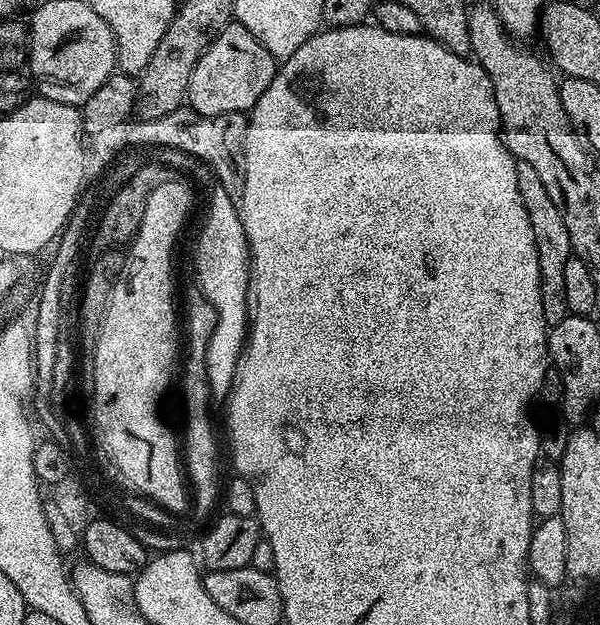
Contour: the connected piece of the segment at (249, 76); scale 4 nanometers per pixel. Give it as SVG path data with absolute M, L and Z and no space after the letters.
M232 20L201 54L189 78L187 103L190 108L206 117L236 112L247 113L264 94L278 67L277 59L243 25Z

